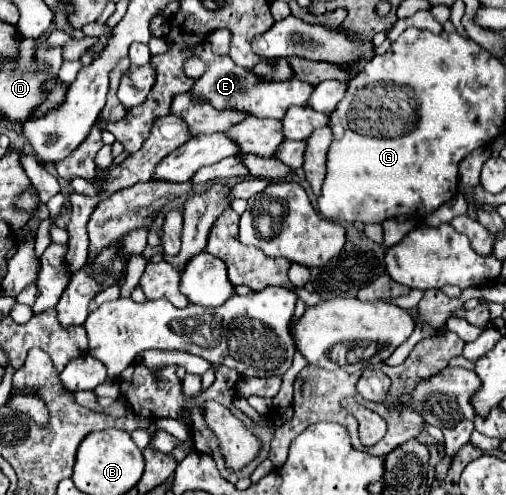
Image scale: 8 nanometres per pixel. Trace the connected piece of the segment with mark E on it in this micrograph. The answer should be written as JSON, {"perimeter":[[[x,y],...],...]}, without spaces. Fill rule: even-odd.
{"perimeter":[[[201,43],[195,49],[195,55],[209,63],[209,69],[203,77],[197,79],[195,87],[191,89],[197,99],[207,99],[213,107],[233,107],[239,111],[247,111],[255,117],[273,117],[283,119],[287,109],[291,105],[307,105],[309,97],[313,93],[313,85],[303,83],[299,79],[291,79],[289,83],[263,83],[261,79],[255,79],[255,75],[249,73],[245,67],[237,67],[227,55],[215,55],[209,49],[209,43]]]}

